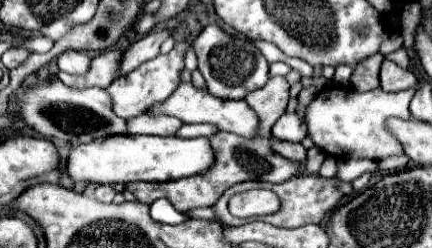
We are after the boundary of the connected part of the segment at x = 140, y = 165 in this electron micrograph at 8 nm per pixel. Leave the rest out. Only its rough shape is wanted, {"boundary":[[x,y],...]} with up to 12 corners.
{"boundary":[[208,137],[76,145],[74,181],[172,181],[214,165]]}

